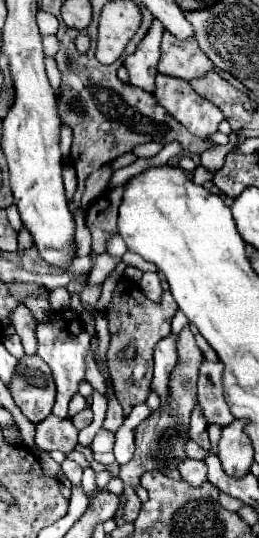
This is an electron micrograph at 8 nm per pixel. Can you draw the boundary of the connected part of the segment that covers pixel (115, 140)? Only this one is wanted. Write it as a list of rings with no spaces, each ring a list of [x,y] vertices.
[[[63,21],[59,23],[57,39],[61,41],[61,49],[55,55],[57,67],[61,71],[61,93],[57,97],[57,113],[61,117],[61,123],[73,129],[73,145],[71,145],[71,165],[77,171],[77,191],[73,201],[69,203],[71,213],[75,215],[81,209],[81,193],[85,179],[95,169],[103,167],[107,161],[131,153],[133,147],[147,143],[147,141],[161,141],[163,145],[169,141],[179,141],[189,153],[203,153],[211,147],[209,141],[201,141],[199,137],[185,131],[185,127],[175,121],[153,95],[147,91],[141,91],[141,87],[133,87],[131,83],[123,83],[117,77],[117,69],[121,67],[121,59],[117,59],[111,65],[101,65],[95,59],[95,51],[91,45],[89,53],[77,53],[73,39],[75,29],[67,27]]]

